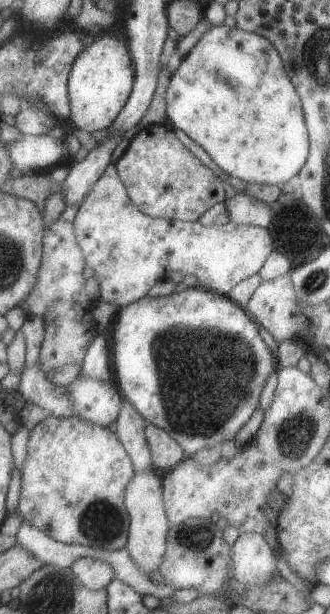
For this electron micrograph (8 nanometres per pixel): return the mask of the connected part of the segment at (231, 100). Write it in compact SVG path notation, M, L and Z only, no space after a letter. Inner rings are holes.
M213 26L184 55L165 92L165 115L204 149L223 173L248 183L278 186L295 178L308 154L308 133L299 96L268 39L236 26Z

